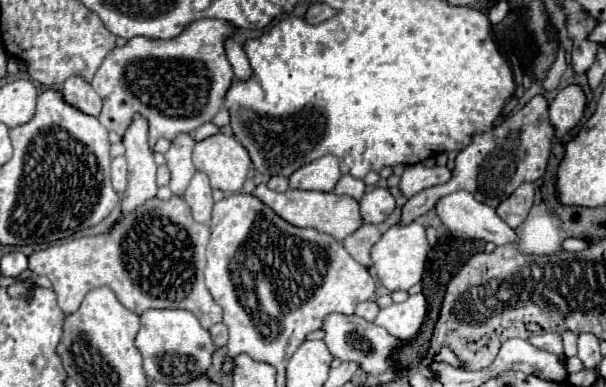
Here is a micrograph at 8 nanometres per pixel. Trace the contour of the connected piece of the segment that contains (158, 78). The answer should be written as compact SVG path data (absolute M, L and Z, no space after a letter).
M197 20L183 28L183 32L177 38L171 40L151 40L145 36L135 36L127 40L125 46L113 48L99 70L95 72L91 86L99 92L103 100L103 110L99 114L99 122L107 128L117 132L121 138L125 130L129 128L133 114L141 114L149 122L149 146L153 148L159 138L173 140L177 134L193 132L201 124L209 122L223 106L223 94L227 92L227 86L231 86L233 70L231 64L225 58L223 42L233 32L231 24L223 20Z

